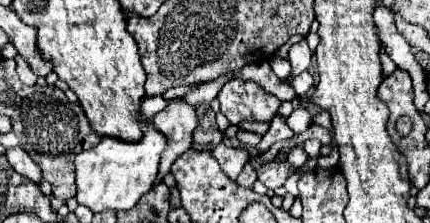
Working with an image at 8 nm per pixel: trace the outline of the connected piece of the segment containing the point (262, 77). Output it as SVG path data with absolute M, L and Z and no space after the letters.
M254 62L254 64L248 64L240 70L236 70L236 76L238 78L248 78L248 80L254 80L256 84L260 84L266 92L274 94L276 98L280 98L282 102L292 102L296 98L294 94L294 88L288 88L284 80L280 80L268 62Z

